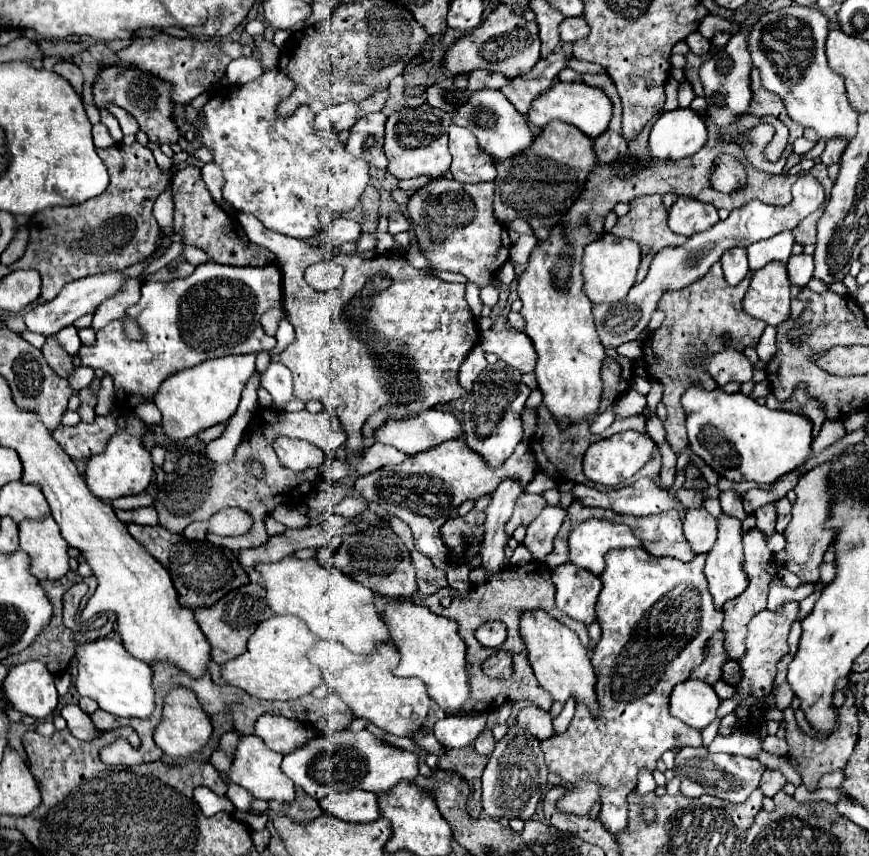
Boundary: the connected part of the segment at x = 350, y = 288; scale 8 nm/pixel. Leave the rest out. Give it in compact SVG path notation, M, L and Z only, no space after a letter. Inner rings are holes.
M238 214L238 222L242 224L250 242L274 252L282 272L282 304L288 322L296 330L296 340L280 354L280 362L294 374L294 396L304 402L320 400L324 402L326 410L334 410L348 434L348 450L358 452L374 444L374 440L362 438L362 426L370 414L382 408L388 410L388 418L402 418L406 414L418 414L434 408L436 404L446 404L466 396L458 384L458 368L468 352L478 344L480 330L464 298L464 284L442 282L424 270L416 270L398 252L378 254L374 258L338 254L334 260L346 270L340 288L332 292L318 292L304 282L304 270L306 266L324 260L322 246L266 230L262 222L250 214ZM368 336L380 338L386 342L386 346L368 346Z

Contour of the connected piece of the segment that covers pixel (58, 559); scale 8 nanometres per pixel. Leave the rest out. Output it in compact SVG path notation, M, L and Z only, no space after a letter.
M52 516L20 522L20 548L30 556L38 580L58 580L70 572L70 546Z

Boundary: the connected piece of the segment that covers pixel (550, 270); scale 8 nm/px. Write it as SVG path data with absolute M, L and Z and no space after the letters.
M556 224L550 230L550 238L532 250L528 268L518 280L518 296L524 304L522 316L526 320L524 332L538 354L534 374L544 396L542 404L556 420L568 418L570 424L594 416L602 400L600 368L606 358L606 350L594 328L592 302L586 294L582 294L580 274L584 246L596 238L600 236L592 234L586 224L576 228L560 228L560 224Z

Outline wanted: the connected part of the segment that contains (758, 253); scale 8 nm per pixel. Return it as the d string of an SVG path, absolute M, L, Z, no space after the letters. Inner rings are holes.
M788 230L782 234L776 234L774 238L754 242L752 246L746 248L750 268L758 270L758 268L764 268L768 262L774 262L774 260L786 264L790 258L792 246L794 246L794 236Z

